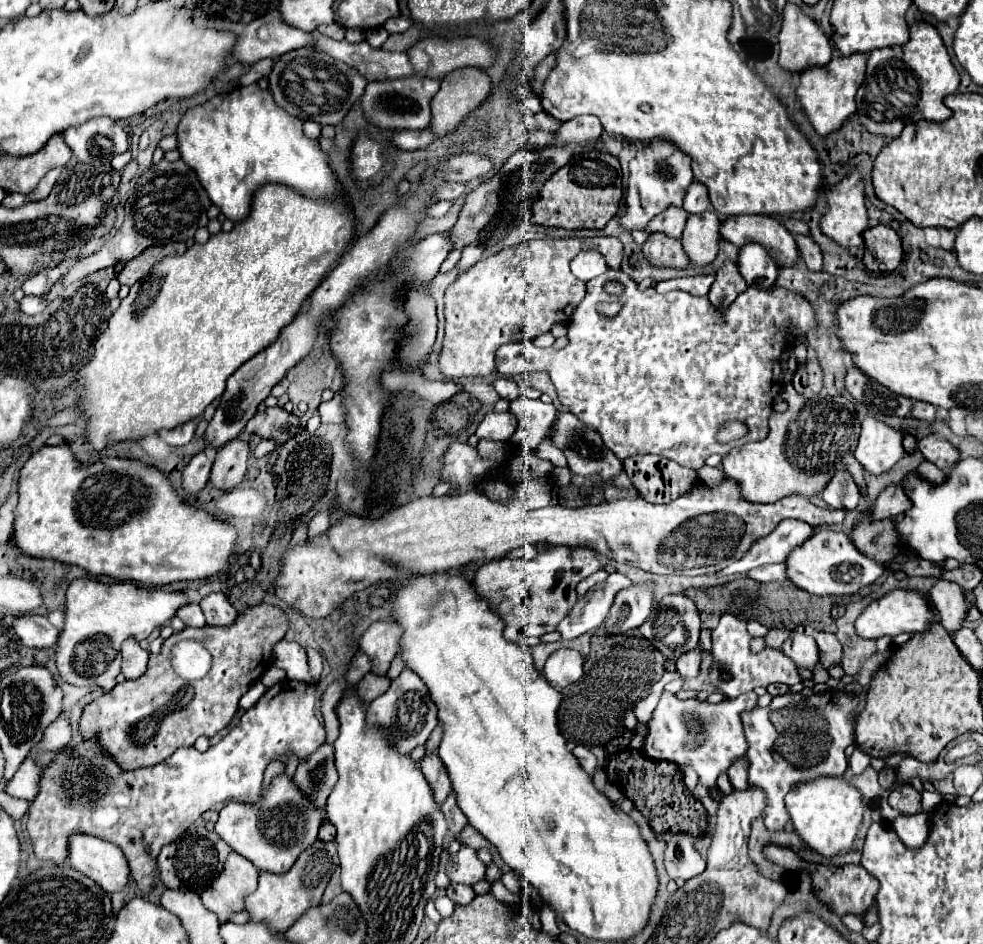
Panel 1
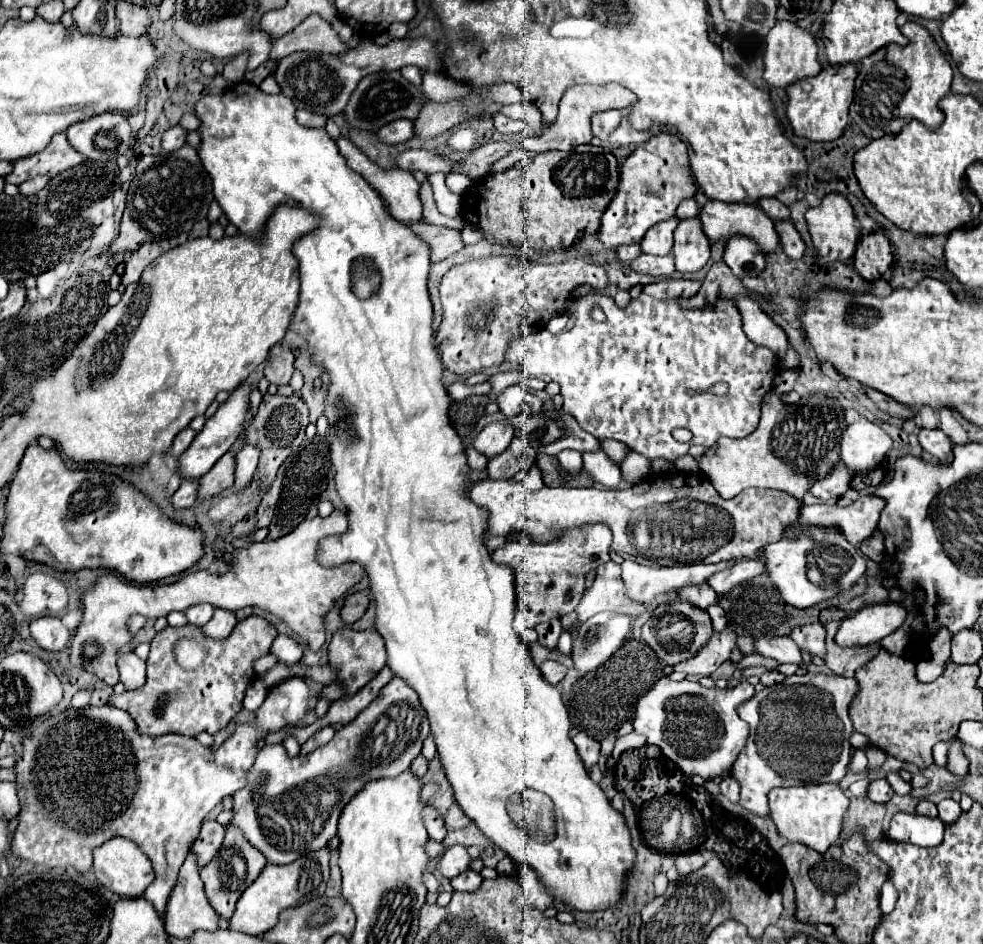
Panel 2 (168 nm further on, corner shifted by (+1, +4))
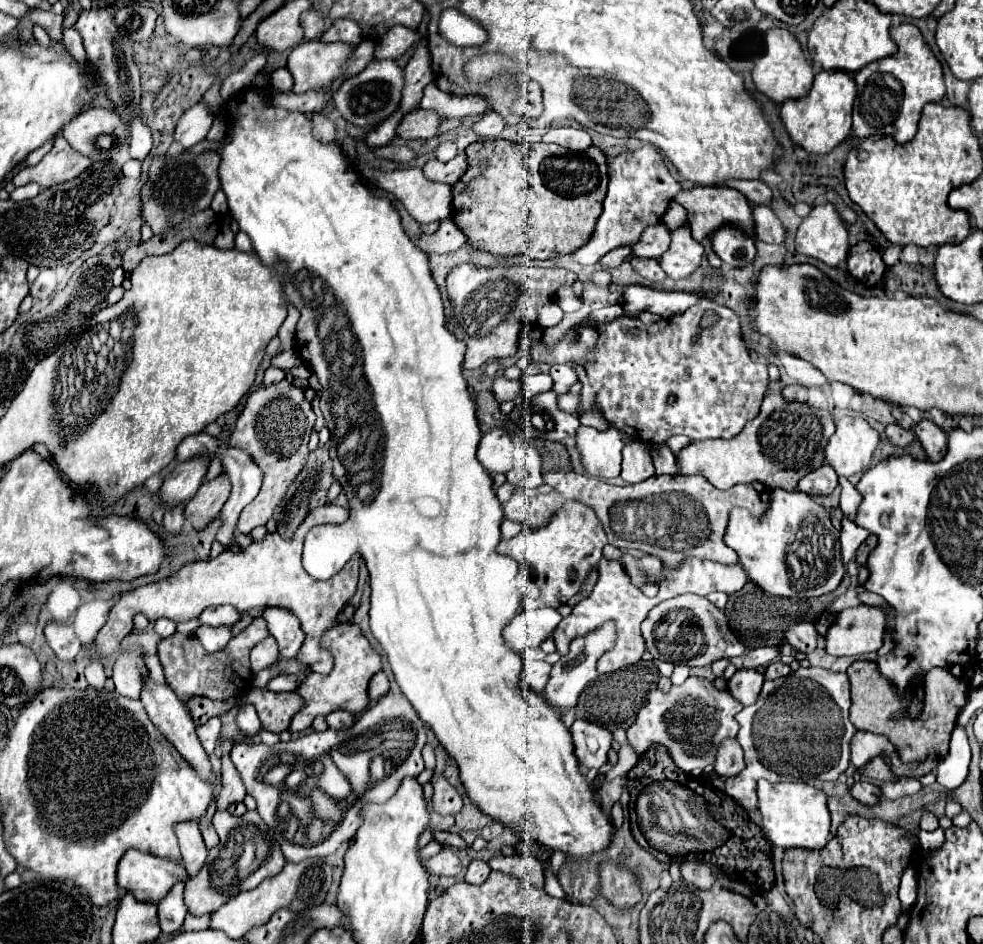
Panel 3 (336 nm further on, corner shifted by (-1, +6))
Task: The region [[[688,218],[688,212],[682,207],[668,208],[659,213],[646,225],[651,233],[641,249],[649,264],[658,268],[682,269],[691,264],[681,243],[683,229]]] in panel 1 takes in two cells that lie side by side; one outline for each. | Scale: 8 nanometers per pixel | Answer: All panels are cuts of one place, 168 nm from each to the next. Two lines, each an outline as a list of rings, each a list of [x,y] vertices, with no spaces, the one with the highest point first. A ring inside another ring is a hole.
[[[682,207],[668,208],[665,212],[659,213],[652,218],[650,223],[646,225],[646,229],[649,233],[666,233],[669,237],[681,239],[687,218],[688,212]]]
[[[651,233],[641,249],[653,267],[682,269],[691,264],[681,239],[669,237],[666,233]]]

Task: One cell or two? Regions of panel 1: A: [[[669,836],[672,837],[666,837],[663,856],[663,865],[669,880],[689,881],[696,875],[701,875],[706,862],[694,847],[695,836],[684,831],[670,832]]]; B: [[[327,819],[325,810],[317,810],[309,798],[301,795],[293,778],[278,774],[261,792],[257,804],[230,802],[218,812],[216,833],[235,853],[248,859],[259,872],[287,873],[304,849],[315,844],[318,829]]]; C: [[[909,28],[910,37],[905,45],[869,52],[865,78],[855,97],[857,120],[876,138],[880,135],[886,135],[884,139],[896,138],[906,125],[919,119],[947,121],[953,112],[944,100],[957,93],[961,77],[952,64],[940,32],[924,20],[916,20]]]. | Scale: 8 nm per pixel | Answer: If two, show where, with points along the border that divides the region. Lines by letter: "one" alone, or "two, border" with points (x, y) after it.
A: one
B: one
C: one

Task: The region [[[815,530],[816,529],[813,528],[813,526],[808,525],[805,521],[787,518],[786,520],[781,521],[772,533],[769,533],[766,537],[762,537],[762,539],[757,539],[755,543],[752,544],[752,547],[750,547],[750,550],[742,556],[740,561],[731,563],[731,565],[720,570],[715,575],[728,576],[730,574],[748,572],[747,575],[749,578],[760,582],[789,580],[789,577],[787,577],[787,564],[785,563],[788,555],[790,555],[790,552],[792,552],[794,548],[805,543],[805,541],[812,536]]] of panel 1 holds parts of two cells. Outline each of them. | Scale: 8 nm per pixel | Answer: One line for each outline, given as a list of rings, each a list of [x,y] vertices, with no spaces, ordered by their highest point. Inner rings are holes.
[[[787,518],[772,533],[757,539],[740,561],[731,563],[715,575],[741,574],[760,566],[785,562],[790,552],[805,543],[815,530],[805,521]]]
[[[785,562],[775,563],[760,566],[749,570],[749,578],[760,582],[774,582],[774,581],[786,581],[787,577],[787,564]]]

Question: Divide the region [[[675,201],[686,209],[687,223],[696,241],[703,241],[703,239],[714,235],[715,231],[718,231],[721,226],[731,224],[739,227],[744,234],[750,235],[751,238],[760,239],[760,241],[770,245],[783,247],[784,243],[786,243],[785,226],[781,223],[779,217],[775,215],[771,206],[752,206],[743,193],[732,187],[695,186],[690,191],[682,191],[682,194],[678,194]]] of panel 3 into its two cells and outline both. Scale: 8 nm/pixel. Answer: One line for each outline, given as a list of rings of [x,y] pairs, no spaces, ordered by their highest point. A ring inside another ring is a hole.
[[[695,186],[690,191],[682,191],[682,194],[678,194],[678,198],[675,201],[686,209],[688,215],[687,223],[696,241],[703,241],[703,239],[714,235],[715,231],[718,231],[721,226],[729,224],[739,227],[744,234],[750,235],[751,238],[755,236],[753,206],[739,190],[728,186]]]
[[[753,206],[755,220],[755,239],[776,246],[786,243],[785,226],[775,215],[771,206]]]

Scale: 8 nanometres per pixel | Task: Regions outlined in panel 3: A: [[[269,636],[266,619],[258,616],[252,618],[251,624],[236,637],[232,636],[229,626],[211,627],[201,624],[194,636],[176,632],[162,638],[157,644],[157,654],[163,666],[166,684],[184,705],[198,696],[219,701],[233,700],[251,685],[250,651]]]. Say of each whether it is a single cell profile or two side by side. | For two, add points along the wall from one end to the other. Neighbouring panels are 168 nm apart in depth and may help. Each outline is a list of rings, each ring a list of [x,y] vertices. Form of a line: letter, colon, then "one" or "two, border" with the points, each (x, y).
A: two, border (194, 635), (200, 644), (209, 651), (220, 650), (232, 636)

